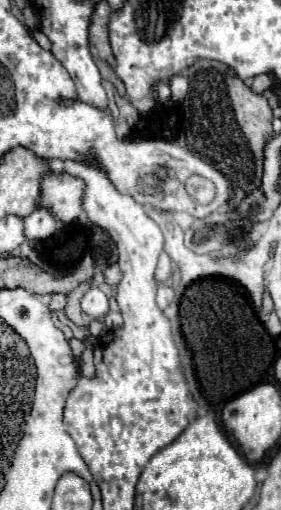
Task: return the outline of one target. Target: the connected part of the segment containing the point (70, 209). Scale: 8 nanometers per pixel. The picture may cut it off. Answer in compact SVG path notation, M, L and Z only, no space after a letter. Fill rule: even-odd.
M48 173L42 181L42 195L38 205L48 207L62 223L72 223L82 211L84 183L66 173Z

